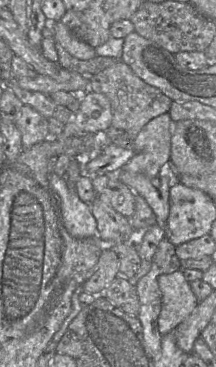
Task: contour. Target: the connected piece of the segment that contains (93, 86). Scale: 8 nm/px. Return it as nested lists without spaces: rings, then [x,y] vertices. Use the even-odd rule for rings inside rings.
[[[122,60],[89,77],[89,90],[105,95],[110,101],[111,127],[123,131],[133,141],[147,123],[162,114],[168,113],[171,108],[173,100],[158,88],[143,81]]]

